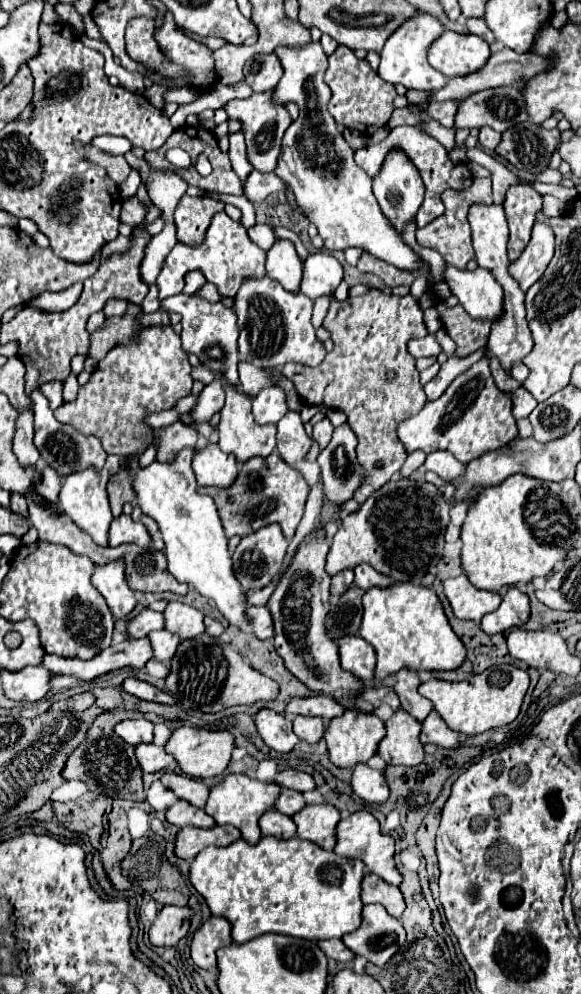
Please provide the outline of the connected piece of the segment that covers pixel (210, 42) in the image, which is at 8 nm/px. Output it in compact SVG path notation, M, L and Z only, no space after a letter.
M180 27L189 37L192 39L195 39L196 41L199 41L199 43L203 43L204 45L207 45L211 50L216 50L220 47L222 47L227 42L222 38L217 37L199 37L198 35L195 35L194 33L191 33L187 31L186 29L183 29Z

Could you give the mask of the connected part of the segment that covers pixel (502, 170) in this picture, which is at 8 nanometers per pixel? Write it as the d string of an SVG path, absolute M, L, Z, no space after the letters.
M475 147L475 149L467 149L467 157L473 163L479 163L481 167L485 167L491 173L491 183L493 183L493 203L503 203L505 199L505 191L511 185L525 185L525 181L509 171L503 163L499 163L495 157L491 157L489 153L485 153L483 149Z

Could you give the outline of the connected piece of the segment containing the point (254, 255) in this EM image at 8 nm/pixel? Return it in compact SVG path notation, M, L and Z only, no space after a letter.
M217 213L215 219L211 219L211 223L215 223L215 227L207 229L207 243L191 247L191 245L183 245L181 241L177 241L177 245L171 249L163 265L163 271L157 277L159 299L167 299L171 295L181 293L183 277L185 273L193 269L199 269L207 277L207 281L215 283L215 287L219 289L219 295L223 297L235 297L243 277L265 275L265 251L247 237L247 229L241 223L229 219L225 213Z

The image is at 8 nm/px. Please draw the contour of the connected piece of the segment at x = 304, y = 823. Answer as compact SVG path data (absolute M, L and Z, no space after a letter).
M307 805L293 815L293 821L297 825L297 837L313 841L327 851L335 849L335 829L339 819L341 815L333 805Z

